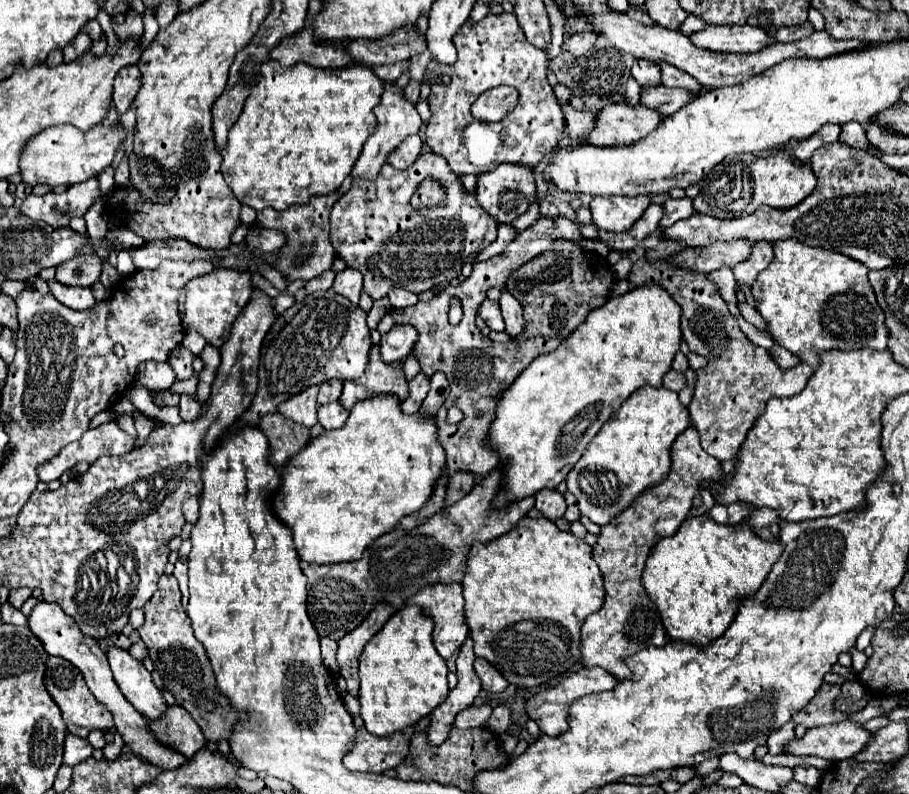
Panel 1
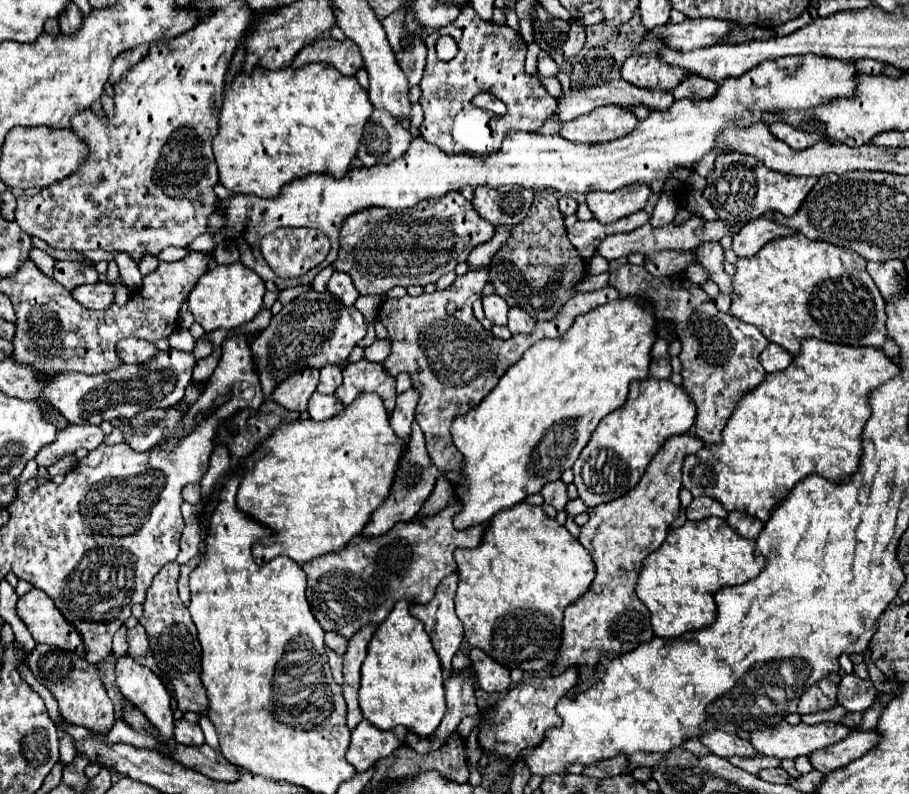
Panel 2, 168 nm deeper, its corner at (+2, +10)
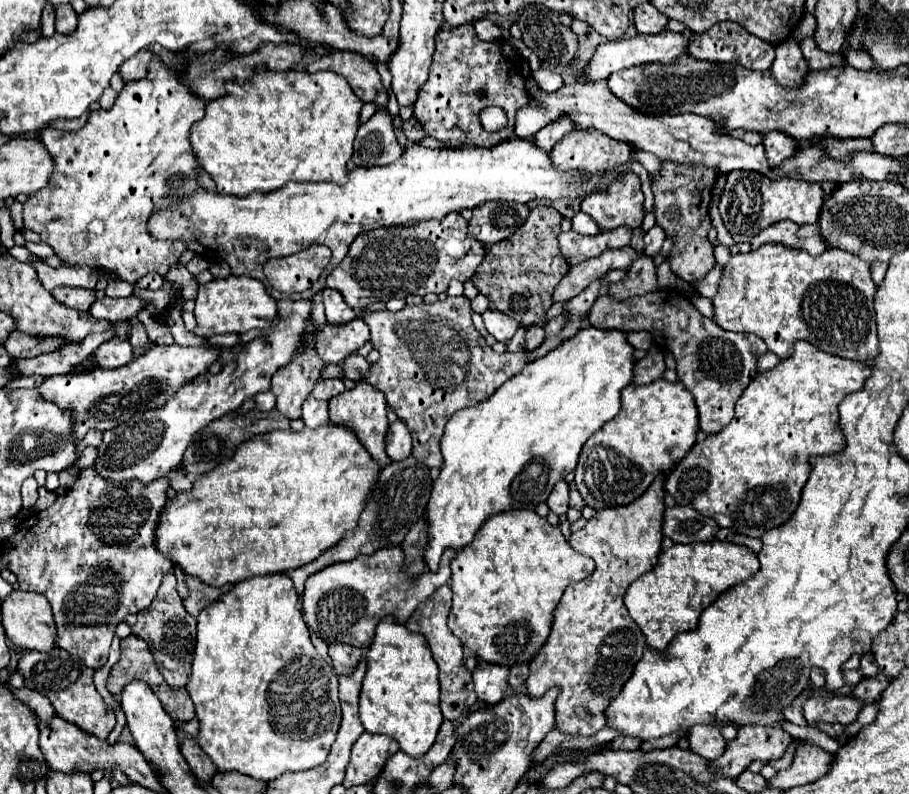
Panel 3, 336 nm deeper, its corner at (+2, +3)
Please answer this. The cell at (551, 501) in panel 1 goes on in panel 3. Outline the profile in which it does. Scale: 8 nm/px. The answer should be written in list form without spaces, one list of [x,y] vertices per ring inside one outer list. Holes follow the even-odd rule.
[[[560,480],[556,484],[556,488],[550,492],[546,504],[550,506],[552,512],[556,512],[558,516],[562,516],[562,514],[568,512],[568,496],[570,496],[570,488],[568,488],[568,484],[564,480]]]

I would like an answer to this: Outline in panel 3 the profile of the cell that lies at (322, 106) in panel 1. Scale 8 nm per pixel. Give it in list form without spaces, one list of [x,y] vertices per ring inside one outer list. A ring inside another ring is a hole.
[[[256,68],[244,82],[228,82],[226,96],[210,100],[206,114],[190,130],[192,150],[202,168],[212,176],[220,194],[248,196],[254,190],[272,192],[288,182],[346,182],[346,164],[352,158],[352,142],[358,130],[362,100],[348,88],[342,76],[332,72],[270,72]]]

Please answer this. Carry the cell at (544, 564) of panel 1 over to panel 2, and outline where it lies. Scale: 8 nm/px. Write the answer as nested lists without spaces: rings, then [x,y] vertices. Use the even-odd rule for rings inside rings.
[[[518,503],[510,509],[504,509],[500,513],[496,513],[488,525],[488,533],[484,537],[484,541],[476,547],[476,549],[456,549],[454,551],[454,559],[458,563],[458,593],[456,593],[456,615],[460,617],[460,621],[464,623],[464,637],[472,647],[482,649],[486,655],[490,655],[494,661],[500,661],[500,665],[504,665],[506,669],[522,669],[522,671],[546,671],[556,663],[560,645],[562,645],[562,615],[564,609],[568,605],[572,605],[574,601],[578,601],[592,585],[594,581],[594,561],[590,557],[590,553],[578,543],[576,537],[572,537],[568,533],[568,529],[564,525],[558,525],[554,519],[550,519],[540,507],[528,505],[528,503]]]

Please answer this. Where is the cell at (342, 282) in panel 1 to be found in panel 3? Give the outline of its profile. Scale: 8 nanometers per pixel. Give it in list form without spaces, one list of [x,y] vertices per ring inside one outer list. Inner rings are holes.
[[[324,288],[322,298],[324,298],[324,308],[326,308],[326,318],[330,324],[346,324],[356,318],[354,310],[344,302],[340,292]]]

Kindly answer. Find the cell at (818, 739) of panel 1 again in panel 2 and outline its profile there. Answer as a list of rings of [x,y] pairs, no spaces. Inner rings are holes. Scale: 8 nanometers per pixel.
[[[786,721],[778,725],[760,725],[756,731],[752,731],[752,745],[760,755],[770,755],[776,759],[796,759],[800,755],[810,755],[816,749],[826,749],[828,745],[834,745],[848,737],[852,729],[842,723],[818,723],[818,725],[788,725]]]

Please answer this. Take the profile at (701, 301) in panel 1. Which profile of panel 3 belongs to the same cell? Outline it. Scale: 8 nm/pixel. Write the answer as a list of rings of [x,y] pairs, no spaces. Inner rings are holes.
[[[674,288],[656,290],[622,302],[602,296],[590,308],[588,322],[594,328],[622,332],[644,330],[650,332],[658,344],[664,340],[664,348],[676,358],[678,380],[694,394],[704,434],[722,430],[734,418],[734,404],[756,376],[756,360],[766,352],[762,338],[722,330],[710,318],[704,318],[684,296],[676,294]]]

